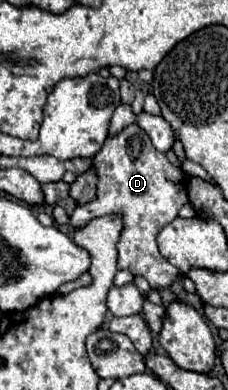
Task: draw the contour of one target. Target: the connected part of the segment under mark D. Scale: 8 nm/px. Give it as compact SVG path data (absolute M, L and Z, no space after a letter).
M134 123L122 129L118 135L108 135L100 153L92 159L98 175L98 191L92 201L78 205L70 215L72 227L80 227L94 217L108 213L120 213L124 229L118 241L118 269L130 269L134 275L142 275L152 289L170 287L180 271L168 263L156 245L156 235L164 225L178 217L182 205L188 203L184 189L184 171L172 165L164 153L152 147L148 135Z

